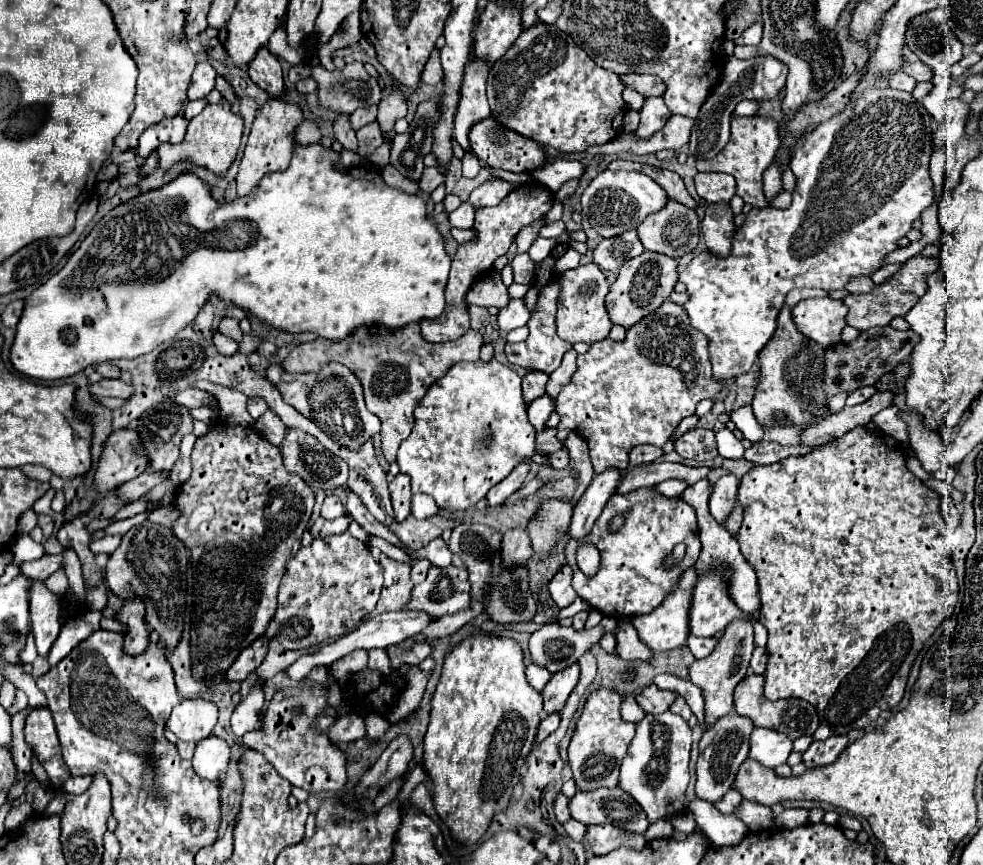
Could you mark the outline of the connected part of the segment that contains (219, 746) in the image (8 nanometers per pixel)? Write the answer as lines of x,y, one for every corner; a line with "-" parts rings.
210,735
196,743
192,765
200,777
206,777
210,781
224,781
228,759
230,759
228,743
216,735

